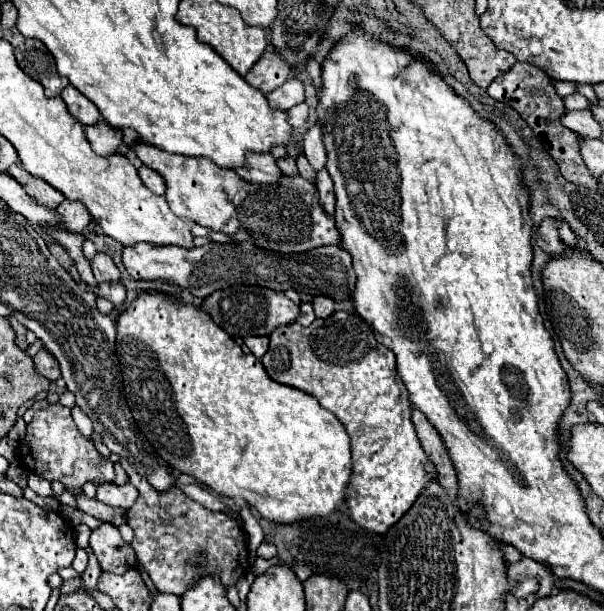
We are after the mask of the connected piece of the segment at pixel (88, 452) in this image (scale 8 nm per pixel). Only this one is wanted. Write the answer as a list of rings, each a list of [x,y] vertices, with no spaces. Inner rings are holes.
[[[53,403],[45,409],[35,411],[33,421],[27,425],[25,439],[19,441],[19,455],[29,471],[49,481],[59,481],[67,489],[79,489],[87,481],[95,481],[95,485],[101,485],[115,479],[113,463],[99,455],[95,445],[77,431],[71,411],[61,403]]]

